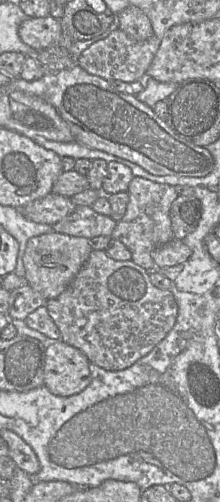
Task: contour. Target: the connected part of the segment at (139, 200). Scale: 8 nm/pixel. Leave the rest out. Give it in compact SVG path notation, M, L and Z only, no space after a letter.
M134 176L127 190L129 201L122 219L117 222L111 238L121 241L131 252L131 260L151 271L155 268L152 253L173 240L170 210L179 196L175 187Z

